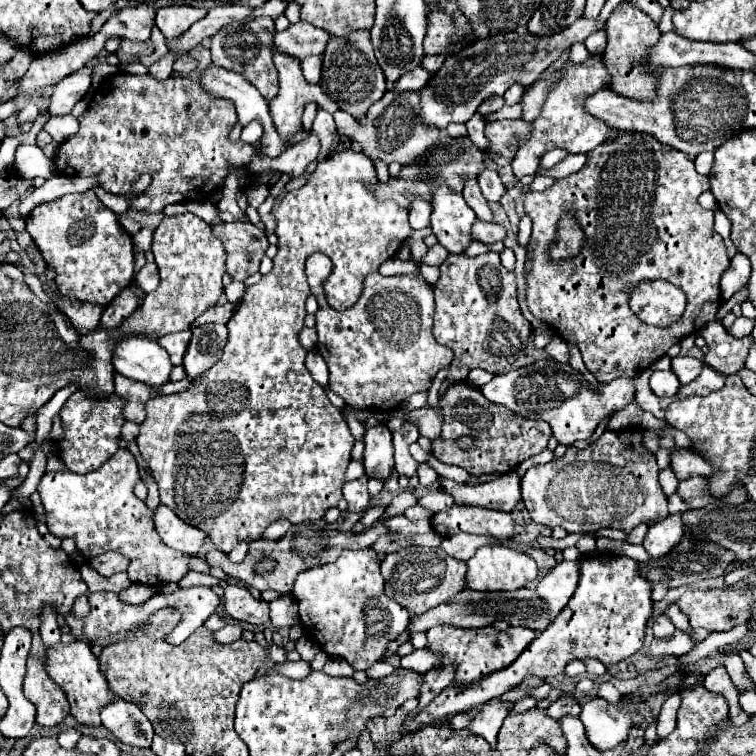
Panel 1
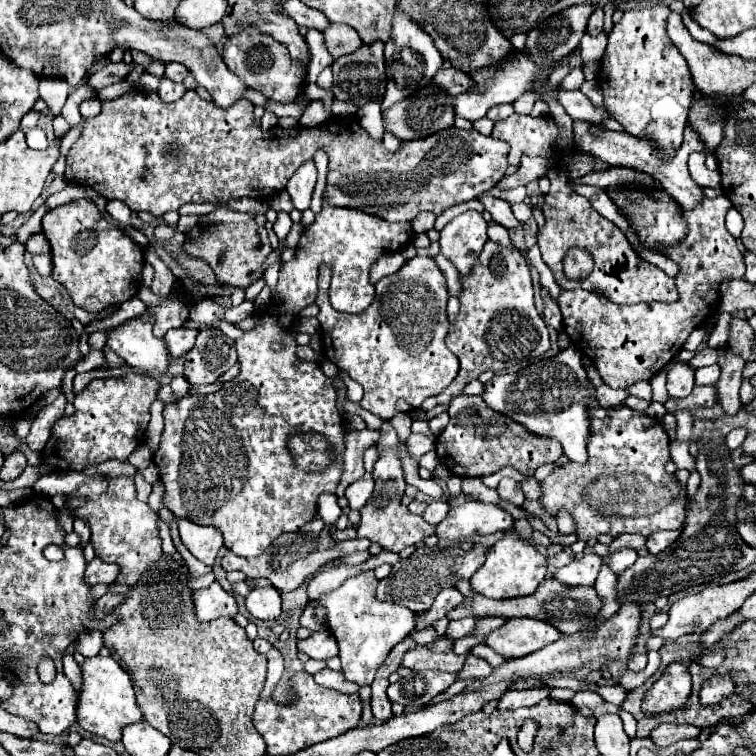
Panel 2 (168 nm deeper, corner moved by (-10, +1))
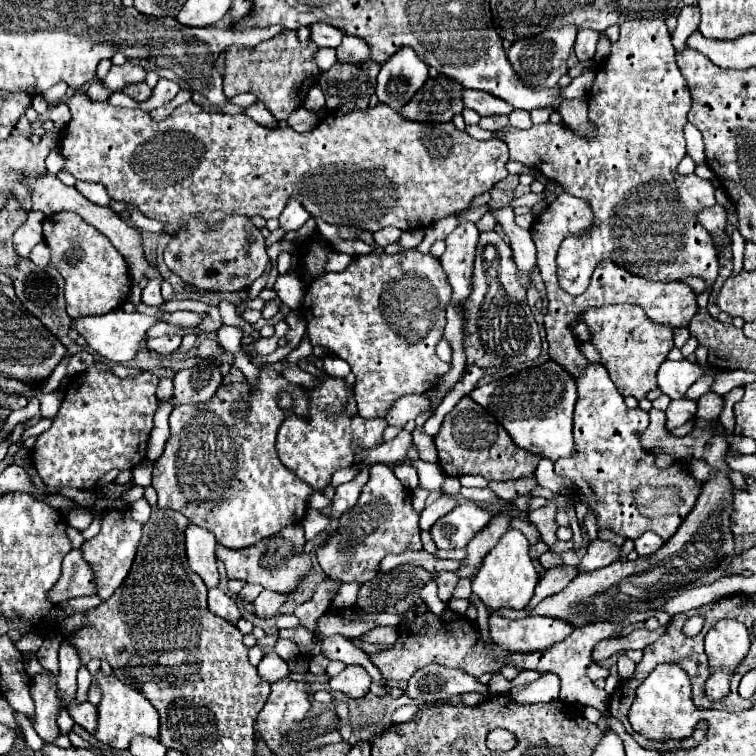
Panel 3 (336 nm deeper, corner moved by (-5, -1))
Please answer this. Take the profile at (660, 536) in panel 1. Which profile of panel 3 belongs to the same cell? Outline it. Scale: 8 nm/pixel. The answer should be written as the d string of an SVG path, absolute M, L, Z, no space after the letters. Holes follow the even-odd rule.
M646 532L634 544L636 544L638 556L650 556L664 544L664 540L658 534L654 534L654 532Z

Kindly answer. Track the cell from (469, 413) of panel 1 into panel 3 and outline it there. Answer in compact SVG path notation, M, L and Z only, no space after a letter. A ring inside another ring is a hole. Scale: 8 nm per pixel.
M464 396L454 410L444 418L440 432L434 436L438 448L438 464L446 476L478 474L486 480L516 480L534 474L540 456L520 450L510 440L508 432L470 396Z

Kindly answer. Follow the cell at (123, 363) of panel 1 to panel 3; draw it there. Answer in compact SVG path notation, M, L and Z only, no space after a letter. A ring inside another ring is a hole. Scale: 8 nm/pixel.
M122 308L102 314L102 316L90 316L90 318L78 318L70 322L70 328L74 328L80 336L88 340L88 346L98 352L102 358L108 362L128 362L130 358L136 356L140 350L140 340L146 336L146 330L158 320L158 316L148 316L148 314L138 314L138 312L124 312Z

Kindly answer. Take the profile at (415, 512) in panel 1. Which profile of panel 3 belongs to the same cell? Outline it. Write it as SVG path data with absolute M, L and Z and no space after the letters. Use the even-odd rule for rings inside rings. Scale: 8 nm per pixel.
M440 494L432 504L428 504L424 510L422 510L422 516L420 516L420 530L430 530L432 524L446 516L458 502L454 500L454 496L450 494Z

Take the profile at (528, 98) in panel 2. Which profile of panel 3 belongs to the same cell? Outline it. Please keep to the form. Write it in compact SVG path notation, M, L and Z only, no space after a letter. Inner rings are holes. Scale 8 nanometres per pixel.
M514 110L512 114L510 114L510 124L514 126L514 128L530 128L532 126L532 120L530 120L530 112L526 112L526 110Z

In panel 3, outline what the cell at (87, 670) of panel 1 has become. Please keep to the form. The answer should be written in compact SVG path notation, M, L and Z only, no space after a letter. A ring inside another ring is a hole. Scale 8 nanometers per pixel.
M98 672L98 682L102 686L104 698L98 704L98 730L96 730L94 736L102 744L126 750L134 736L152 736L152 738L158 738L158 732L160 732L158 712L156 712L156 708L146 698L140 696L140 692L136 692L134 688L122 684L116 676L106 678L102 672Z

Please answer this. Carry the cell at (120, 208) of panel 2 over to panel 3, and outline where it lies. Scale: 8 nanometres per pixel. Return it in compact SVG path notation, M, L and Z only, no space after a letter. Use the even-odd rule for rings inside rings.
M76 180L74 188L76 188L76 190L78 190L78 192L84 196L84 198L88 198L88 200L90 200L90 202L94 202L94 204L108 206L108 202L110 202L110 196L108 196L106 188L102 188L102 184L98 184L98 182Z

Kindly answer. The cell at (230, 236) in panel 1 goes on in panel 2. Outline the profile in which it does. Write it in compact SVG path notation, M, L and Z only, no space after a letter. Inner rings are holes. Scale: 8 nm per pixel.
M219 208L207 214L191 232L187 232L183 248L187 254L209 262L221 284L239 288L247 288L251 282L263 278L263 264L271 254L271 242L265 226L255 224L249 214L229 208Z

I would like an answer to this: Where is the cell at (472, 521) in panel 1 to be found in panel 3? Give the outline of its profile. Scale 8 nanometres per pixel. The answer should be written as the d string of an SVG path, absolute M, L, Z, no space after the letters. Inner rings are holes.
M462 502L448 512L448 516L442 516L442 520L430 528L430 534L442 550L464 548L490 520L492 516L476 502Z

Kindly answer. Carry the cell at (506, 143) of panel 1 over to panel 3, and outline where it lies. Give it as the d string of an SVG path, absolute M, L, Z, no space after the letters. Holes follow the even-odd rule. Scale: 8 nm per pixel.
M656 18L656 20L630 20L630 22L624 22L620 26L620 38L618 42L612 44L612 52L608 56L608 60L598 68L596 72L596 78L594 78L594 86L592 90L588 92L588 104L590 104L590 110L588 110L588 116L590 116L590 122L594 124L594 128L598 128L598 136L594 140L582 140L580 136L574 136L574 132L570 132L570 128L566 128L566 124L552 124L552 122L546 122L546 124L540 124L540 126L532 126L530 130L516 130L512 126L506 126L504 132L500 138L508 144L510 148L510 160L518 160L522 162L524 166L528 168L538 168L548 180L560 184L564 188L564 192L576 196L576 198L584 198L590 208L592 208L592 214L594 214L594 224L590 228L590 232L584 232L582 236L568 236L560 250L558 250L558 280L560 280L560 286L570 294L570 296L578 296L582 292L586 292L588 284L590 284L590 278L592 278L592 272L594 268L602 262L602 260L610 260L614 264L618 264L620 268L626 268L630 274L636 274L636 276L642 276L642 278L648 278L648 280L654 280L654 282L678 282L678 280L684 280L688 276L698 276L702 280L706 280L708 288L696 296L696 302L700 308L706 308L706 302L710 298L710 292L712 292L712 284L716 282L718 278L718 252L714 248L714 242L712 242L712 236L706 232L706 228L702 228L698 224L698 220L694 220L694 216L698 216L698 212L702 208L710 208L716 204L714 200L714 186L712 182L708 180L702 180L698 178L696 174L690 174L690 176L680 176L676 172L676 166L680 164L680 160L686 156L686 140L684 140L684 126L686 126L686 116L688 116L688 110L692 106L692 98L690 98L690 90L688 90L688 84L686 80L682 78L680 74L680 68L676 64L676 50L670 42L670 34L668 34L668 28L664 24L662 18Z

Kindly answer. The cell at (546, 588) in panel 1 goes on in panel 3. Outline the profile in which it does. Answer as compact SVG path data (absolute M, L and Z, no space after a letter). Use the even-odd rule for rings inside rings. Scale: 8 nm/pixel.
M596 538L594 542L590 542L588 546L588 554L582 558L578 570L580 572L594 572L598 568L604 568L612 562L616 562L620 558L620 548L608 540L600 540Z

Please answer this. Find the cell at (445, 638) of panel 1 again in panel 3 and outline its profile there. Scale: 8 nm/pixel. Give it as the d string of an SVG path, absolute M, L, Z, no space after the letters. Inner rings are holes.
M492 612L488 620L492 640L510 652L536 652L562 642L572 634L572 624L554 618L528 616L522 620L508 620Z

